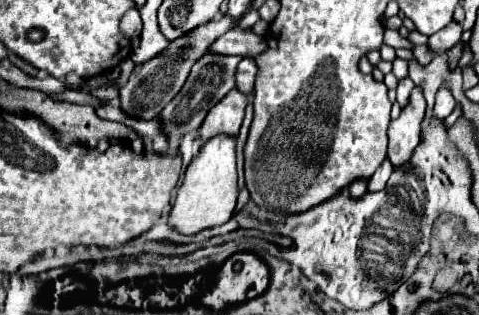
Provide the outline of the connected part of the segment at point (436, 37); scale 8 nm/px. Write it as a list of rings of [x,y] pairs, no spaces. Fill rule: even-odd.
[[[451,22],[451,24],[445,26],[443,30],[435,32],[433,36],[429,36],[429,48],[431,48],[431,52],[437,54],[437,52],[447,52],[447,50],[451,50],[453,46],[459,44],[461,32],[463,32],[463,28],[461,28],[457,22]]]

